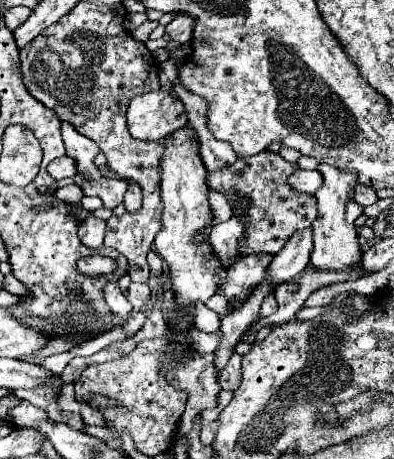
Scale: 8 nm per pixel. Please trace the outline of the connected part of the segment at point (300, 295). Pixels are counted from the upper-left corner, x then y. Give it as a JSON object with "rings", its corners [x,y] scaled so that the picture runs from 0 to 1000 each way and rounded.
{"rings":[[[919,582],[904,590],[878,590],[878,595],[853,595],[845,590],[802,590],[799,595],[787,595],[787,590],[766,590],[761,599],[751,599],[751,608],[716,612],[695,630],[695,647],[711,656],[706,678],[695,686],[685,686],[685,691],[670,691],[650,708],[645,721],[660,721],[670,708],[685,708],[685,704],[716,708],[716,704],[736,699],[772,669],[772,656],[782,651],[782,643],[792,634],[802,634],[807,625],[838,621],[838,617],[909,608],[909,603],[919,603],[924,597],[926,593]]]}

